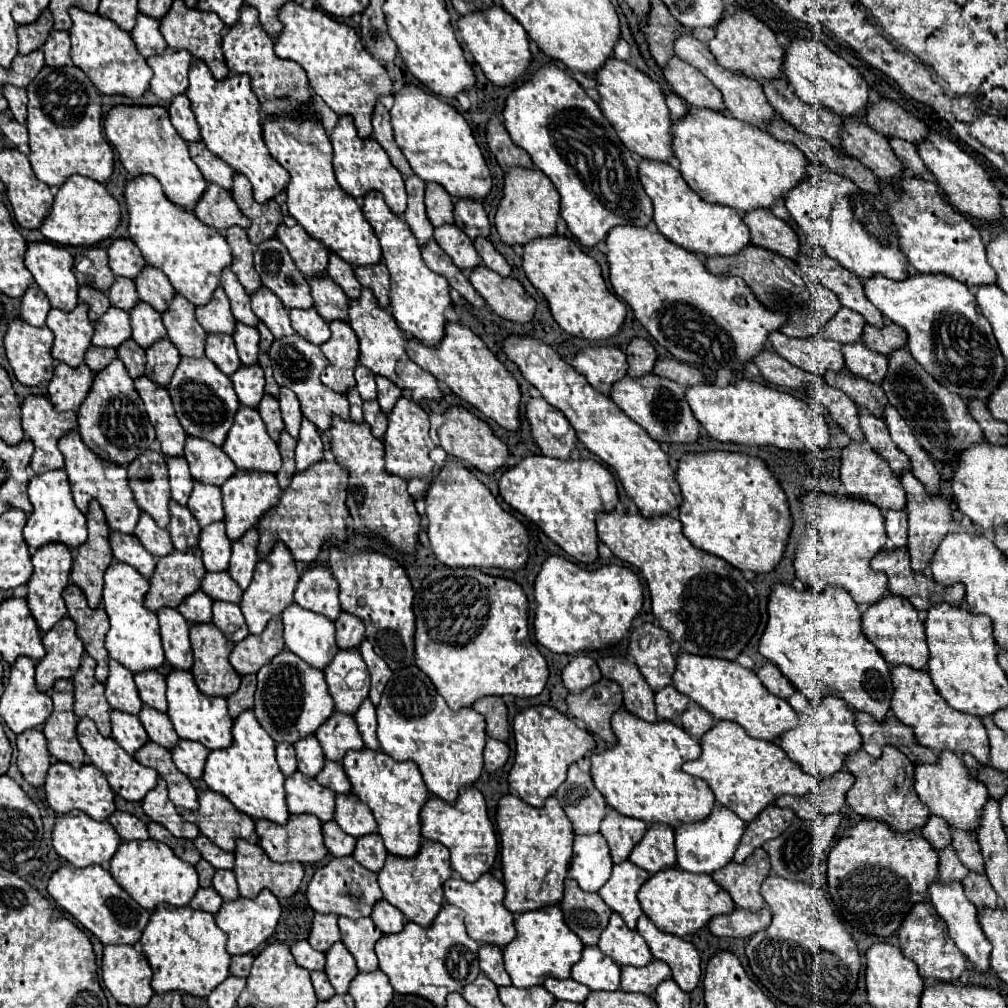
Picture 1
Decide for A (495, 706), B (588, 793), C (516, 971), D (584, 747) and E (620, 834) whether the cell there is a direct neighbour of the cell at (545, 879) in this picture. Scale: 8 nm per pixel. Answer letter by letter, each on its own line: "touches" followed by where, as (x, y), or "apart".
A: apart
B: touches (565, 814)
C: touches (539, 908)
D: touches (530, 804)
E: apart

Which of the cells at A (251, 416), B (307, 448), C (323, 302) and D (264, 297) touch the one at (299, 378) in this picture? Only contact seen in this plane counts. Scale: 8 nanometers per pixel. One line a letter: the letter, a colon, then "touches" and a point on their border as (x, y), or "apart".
A: apart
B: touches (313, 423)
C: apart
D: touches (285, 335)

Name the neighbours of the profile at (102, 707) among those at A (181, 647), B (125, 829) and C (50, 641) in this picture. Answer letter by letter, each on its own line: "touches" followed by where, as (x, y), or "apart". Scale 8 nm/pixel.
A: apart
B: apart
C: touches (77, 667)

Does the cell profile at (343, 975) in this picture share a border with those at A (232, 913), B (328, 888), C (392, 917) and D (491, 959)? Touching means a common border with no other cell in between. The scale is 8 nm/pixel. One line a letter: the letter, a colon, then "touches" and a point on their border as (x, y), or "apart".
A: apart
B: apart
C: apart
D: apart

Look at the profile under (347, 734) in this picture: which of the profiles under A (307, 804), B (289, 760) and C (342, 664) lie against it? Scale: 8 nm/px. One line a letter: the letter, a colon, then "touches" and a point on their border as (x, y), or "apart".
A: apart
B: apart
C: touches (344, 712)

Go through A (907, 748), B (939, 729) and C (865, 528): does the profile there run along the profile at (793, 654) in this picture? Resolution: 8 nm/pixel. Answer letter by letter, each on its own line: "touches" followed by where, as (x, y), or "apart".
A: touches (872, 716)
B: touches (893, 690)
C: touches (834, 587)

